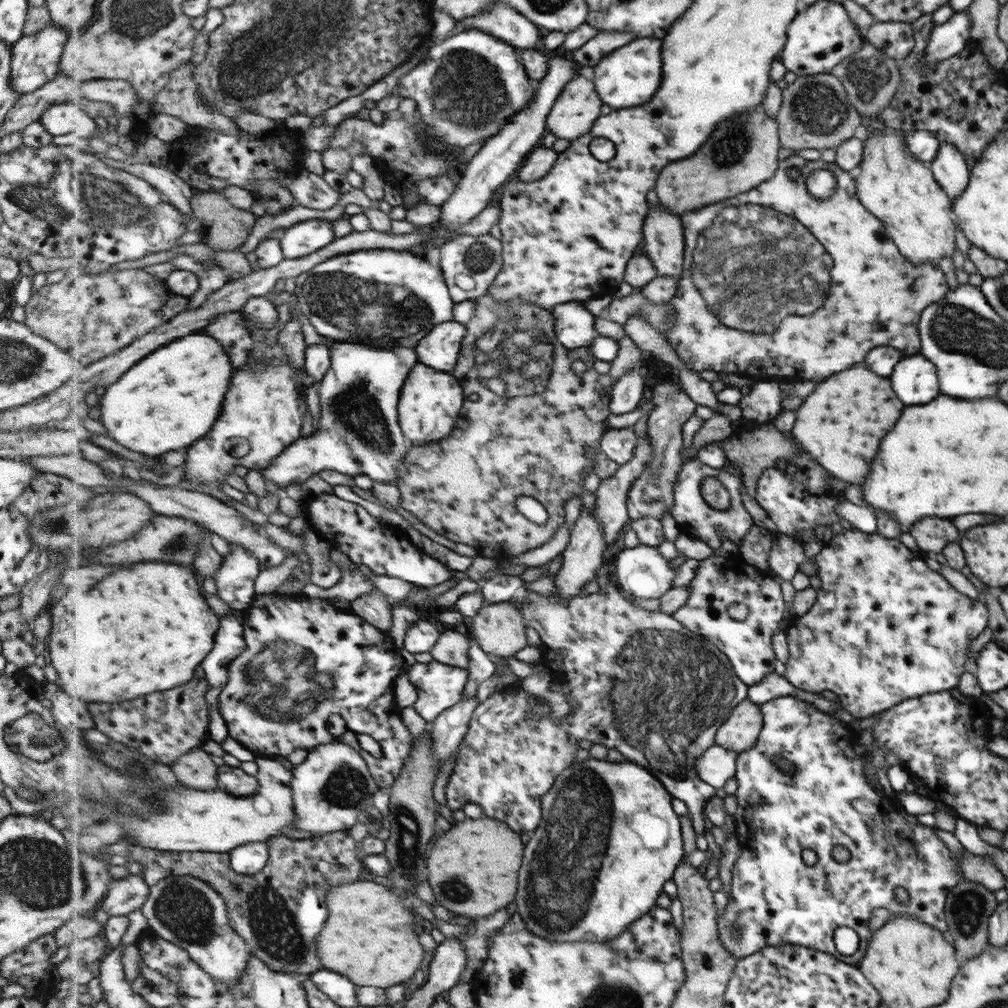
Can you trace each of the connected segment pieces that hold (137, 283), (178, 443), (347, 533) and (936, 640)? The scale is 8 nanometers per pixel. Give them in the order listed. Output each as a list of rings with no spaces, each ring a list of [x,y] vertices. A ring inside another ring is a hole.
[[[141,268],[119,272],[106,271],[101,276],[60,269],[55,277],[33,293],[24,304],[23,323],[33,334],[46,338],[55,347],[66,351],[73,360],[82,358],[85,366],[89,366],[98,360],[118,354],[119,350],[135,343],[144,334],[167,323],[161,316],[161,310],[170,292],[172,291],[165,281],[161,282]]]
[[[201,330],[175,339],[141,359],[119,384],[101,391],[95,400],[107,436],[133,451],[159,458],[171,450],[186,451],[209,434],[237,369],[219,341]]]
[[[335,494],[314,496],[309,504],[308,514],[313,528],[326,541],[329,541],[333,548],[339,549],[346,554],[357,566],[364,564],[377,575],[393,576],[393,578],[400,578],[413,585],[425,588],[432,588],[437,586],[437,584],[443,584],[443,582],[447,582],[453,576],[453,570],[439,562],[436,558],[433,558],[426,551],[416,547],[409,538],[403,535],[403,532],[398,531],[395,527],[381,523],[379,519],[371,516],[363,506],[355,504],[355,502],[348,502],[343,500],[343,498],[339,498],[339,496],[335,496]]]
[[[836,527],[833,537],[815,556],[807,559],[815,565],[820,585],[816,589],[816,597],[812,606],[802,616],[793,617],[790,625],[784,630],[788,655],[784,662],[785,670],[782,676],[791,686],[805,692],[833,692],[837,695],[837,704],[853,719],[865,719],[882,713],[882,710],[889,709],[891,706],[899,705],[899,702],[907,699],[954,689],[958,686],[958,681],[964,673],[963,665],[971,641],[987,626],[987,610],[983,604],[973,604],[968,597],[955,591],[939,573],[925,565],[918,553],[907,549],[898,539],[887,538],[876,532],[864,533],[857,529],[841,530]]]

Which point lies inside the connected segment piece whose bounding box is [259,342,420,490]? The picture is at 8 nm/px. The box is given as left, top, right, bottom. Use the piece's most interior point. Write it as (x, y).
(359, 431)

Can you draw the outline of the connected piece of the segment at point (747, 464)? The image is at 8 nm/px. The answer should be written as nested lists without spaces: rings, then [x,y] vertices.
[[[768,421],[758,424],[751,431],[742,431],[731,435],[729,438],[720,441],[722,448],[727,453],[729,462],[734,462],[740,466],[742,472],[742,485],[745,487],[745,492],[751,497],[754,496],[756,479],[758,474],[767,468],[773,468],[776,465],[776,460],[790,459],[796,457],[801,452],[801,447],[793,443],[793,439],[785,438],[773,425],[773,422]]]

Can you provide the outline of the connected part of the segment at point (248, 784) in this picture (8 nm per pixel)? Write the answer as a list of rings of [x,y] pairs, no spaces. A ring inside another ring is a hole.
[[[223,765],[218,773],[220,789],[235,796],[255,794],[259,790],[260,779],[248,768]]]

